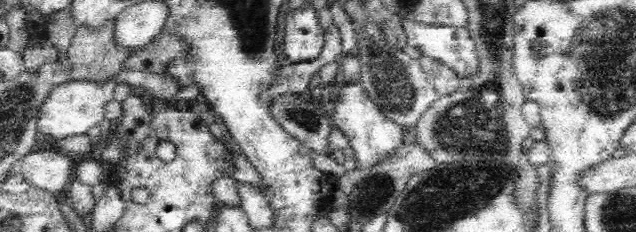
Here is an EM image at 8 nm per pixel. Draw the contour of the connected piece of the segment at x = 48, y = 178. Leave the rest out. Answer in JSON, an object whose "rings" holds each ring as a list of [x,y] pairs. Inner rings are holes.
{"rings":[[[49,150],[35,151],[21,159],[19,170],[24,182],[56,197],[67,192],[75,181],[75,169],[67,155]]]}

